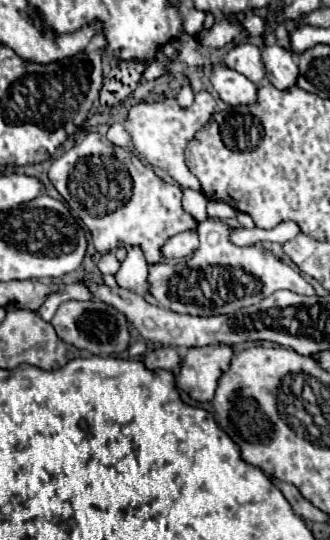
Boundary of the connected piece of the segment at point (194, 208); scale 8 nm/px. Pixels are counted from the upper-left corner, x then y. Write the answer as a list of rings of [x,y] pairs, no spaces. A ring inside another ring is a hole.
[[[184,189],[184,199],[182,199],[182,207],[186,213],[190,213],[198,223],[204,221],[206,215],[206,203],[208,199],[202,193],[196,193],[192,189]]]

